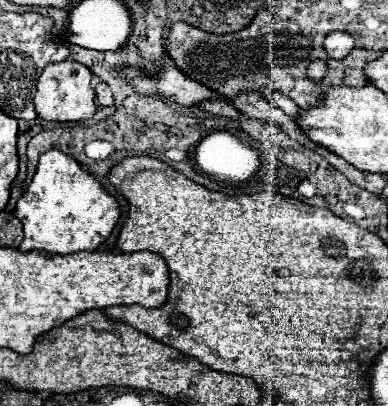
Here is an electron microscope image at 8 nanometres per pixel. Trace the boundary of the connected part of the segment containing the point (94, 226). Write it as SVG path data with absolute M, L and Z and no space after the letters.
M48 151L40 155L36 175L32 183L28 185L26 193L16 205L16 217L24 225L24 239L20 243L20 251L46 251L46 253L76 253L76 251L94 251L98 249L112 233L114 225L120 219L120 205L116 199L92 177L90 171L82 169L82 165L72 159L70 155L64 155L62 151Z

